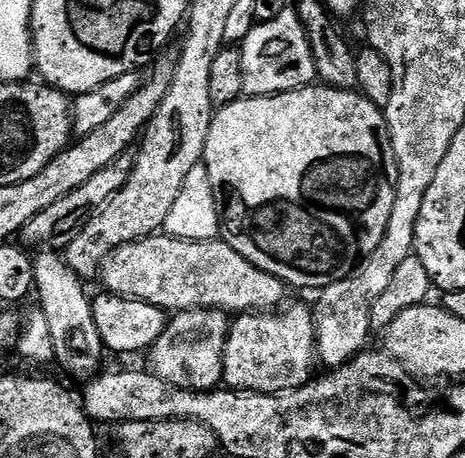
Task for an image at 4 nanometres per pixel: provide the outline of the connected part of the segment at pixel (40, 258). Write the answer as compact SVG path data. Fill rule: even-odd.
M40 250L35 253L32 265L34 266L34 278L36 286L35 295L40 295L38 311L46 318L46 323L50 325L50 342L52 343L52 355L55 363L60 363L60 368L68 376L73 376L79 382L87 382L101 371L100 359L106 356L106 349L102 338L98 334L98 326L94 322L94 310L90 296L84 293L81 277L69 267L67 259L56 250Z

